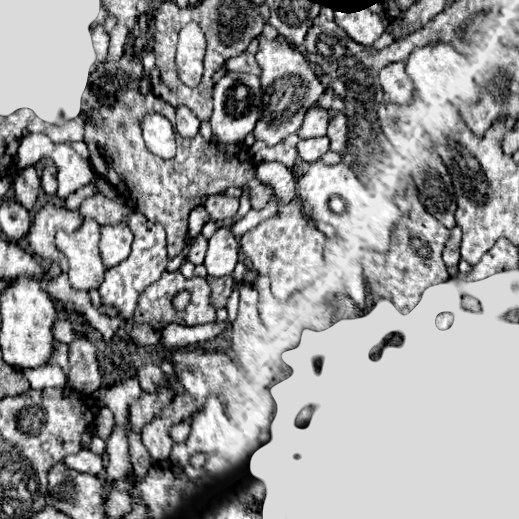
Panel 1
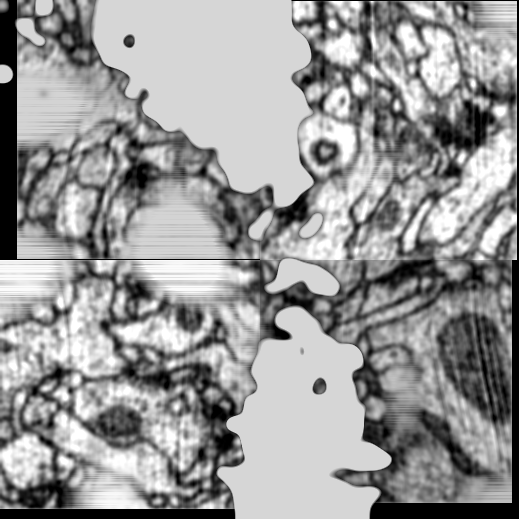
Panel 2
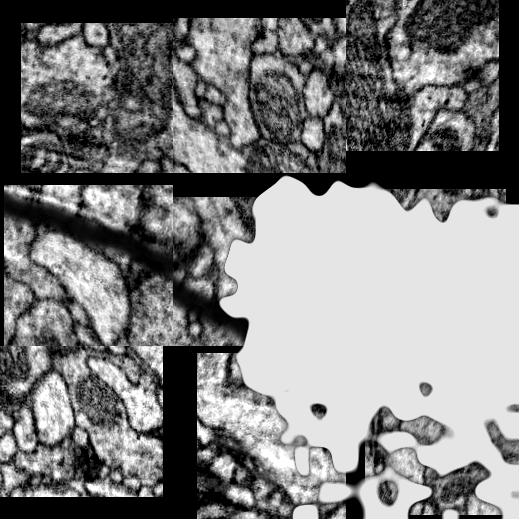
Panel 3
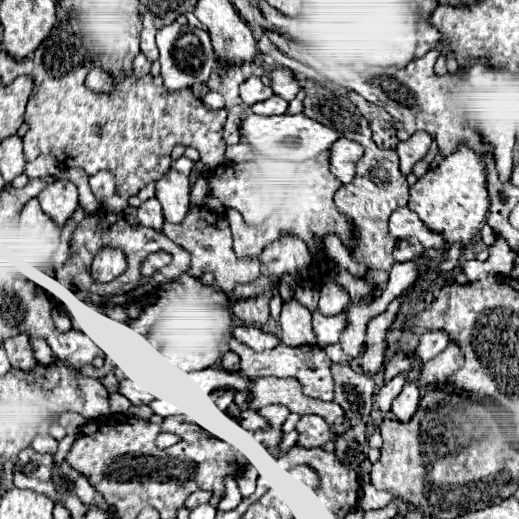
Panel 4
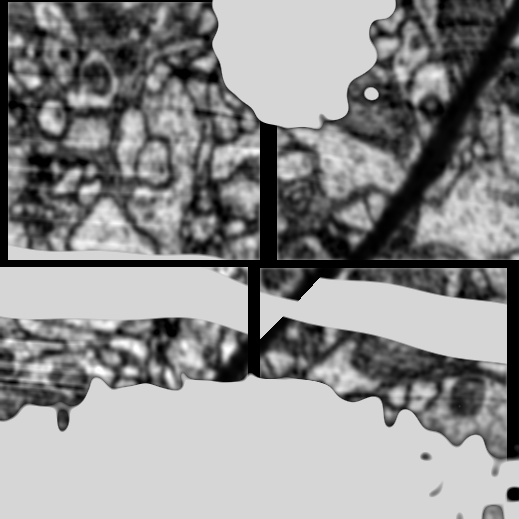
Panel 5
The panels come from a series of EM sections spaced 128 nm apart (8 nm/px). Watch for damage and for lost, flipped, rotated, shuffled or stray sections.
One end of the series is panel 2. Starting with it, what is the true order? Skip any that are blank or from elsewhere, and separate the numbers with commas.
2, 4, 1, 5, 3

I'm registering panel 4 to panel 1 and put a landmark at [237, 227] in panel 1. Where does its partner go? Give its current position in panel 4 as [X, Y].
[187, 174]

